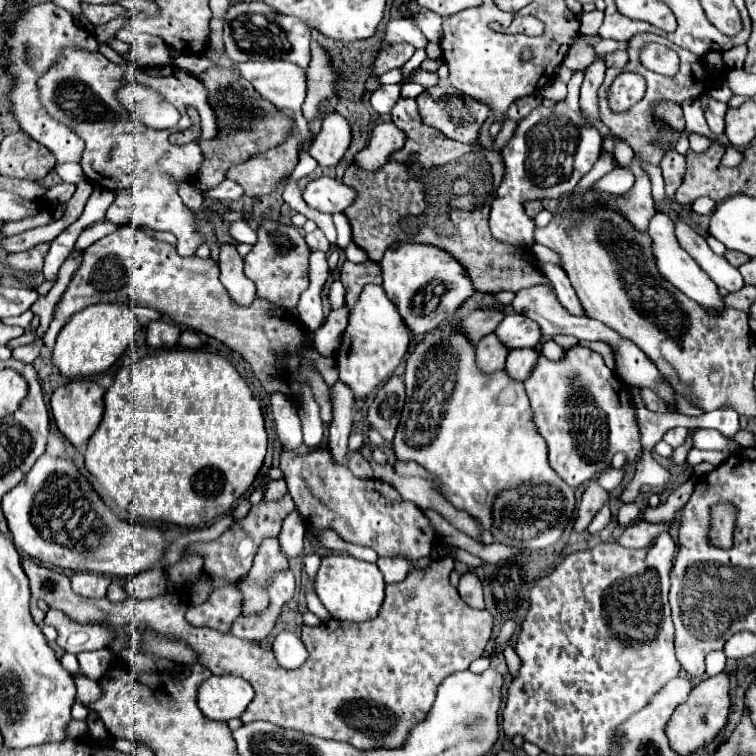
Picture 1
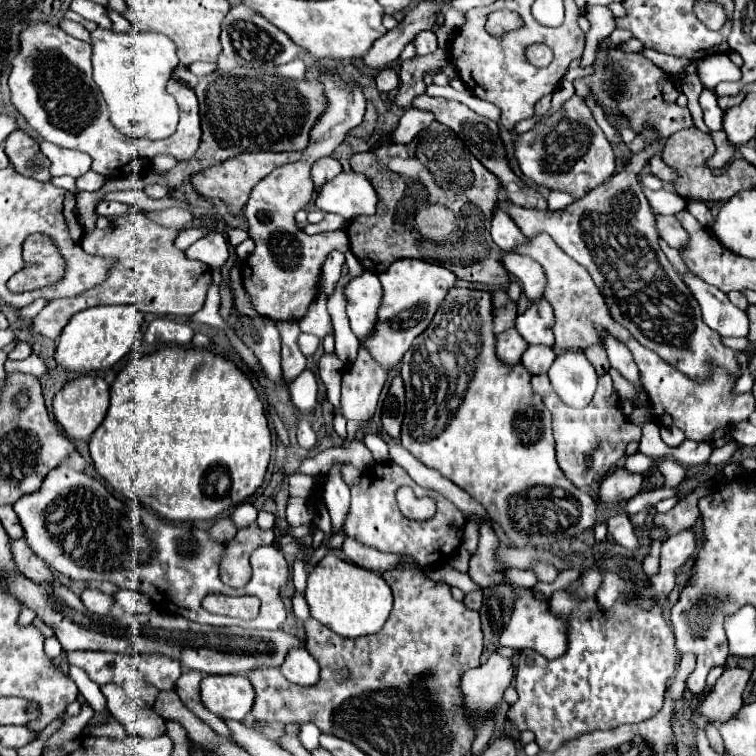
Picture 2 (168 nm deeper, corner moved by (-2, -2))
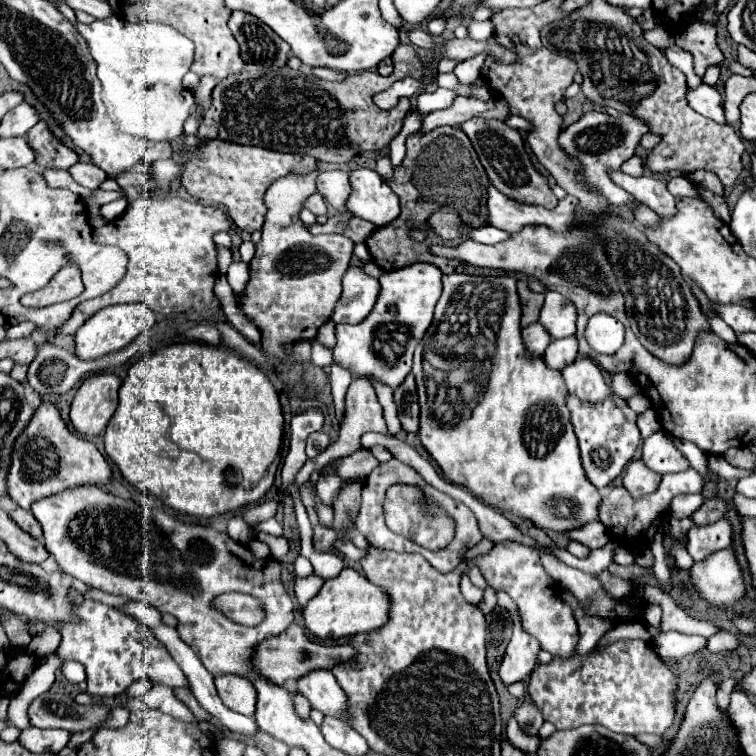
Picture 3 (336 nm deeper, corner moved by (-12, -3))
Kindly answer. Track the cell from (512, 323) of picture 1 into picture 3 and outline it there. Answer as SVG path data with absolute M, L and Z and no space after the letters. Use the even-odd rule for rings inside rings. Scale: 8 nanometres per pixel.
M546 292L544 306L540 310L540 324L548 328L552 338L566 338L576 332L576 308L558 292Z

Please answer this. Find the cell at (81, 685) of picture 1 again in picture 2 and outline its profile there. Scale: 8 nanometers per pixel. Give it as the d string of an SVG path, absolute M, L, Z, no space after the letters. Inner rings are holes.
M84 703L84 707L82 707L80 715L76 715L76 717L64 717L64 719L62 719L62 727L60 727L52 737L48 737L48 739L46 739L46 743L44 743L42 751L58 749L62 743L66 743L66 741L70 741L70 739L80 737L82 727L92 719L92 715L94 715L94 711Z

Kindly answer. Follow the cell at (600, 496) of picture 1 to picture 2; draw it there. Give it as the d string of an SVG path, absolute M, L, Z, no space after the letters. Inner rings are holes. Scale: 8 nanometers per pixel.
M618 467L616 471L612 471L610 475L604 477L604 481L600 483L600 501L606 505L616 505L622 503L630 497L634 497L636 493L640 493L644 475L638 473L630 473L624 467Z

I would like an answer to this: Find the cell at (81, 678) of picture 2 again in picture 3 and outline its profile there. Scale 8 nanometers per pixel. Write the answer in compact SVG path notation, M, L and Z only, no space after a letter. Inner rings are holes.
M64 662L62 664L62 674L72 682L72 684L80 684L84 682L86 674L84 674L84 666L78 662Z

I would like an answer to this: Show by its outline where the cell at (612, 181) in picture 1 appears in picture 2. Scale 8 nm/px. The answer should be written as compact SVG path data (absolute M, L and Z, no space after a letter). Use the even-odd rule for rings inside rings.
M550 191L550 195L548 195L548 209L550 211L558 211L558 209L564 209L564 207L567 207L574 201L575 199L568 193Z

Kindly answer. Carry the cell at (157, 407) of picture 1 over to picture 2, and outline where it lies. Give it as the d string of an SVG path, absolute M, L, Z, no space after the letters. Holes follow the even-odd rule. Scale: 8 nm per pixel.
M164 345L150 354L146 354L138 359L129 360L118 373L116 381L110 387L110 395L108 395L108 383L100 377L100 375L82 375L76 377L72 381L68 381L54 397L54 417L56 421L62 425L64 433L70 439L82 439L88 441L92 435L92 461L96 465L96 471L118 491L124 493L128 497L140 499L144 505L152 507L160 517L170 519L170 521L186 521L186 519L212 519L224 511L228 511L230 507L240 505L244 499L248 499L264 481L266 469L268 469L268 461L270 461L270 429L268 429L268 419L264 413L264 405L256 393L256 389L252 387L252 383L246 379L246 375L228 359L220 354L214 354L205 348L187 348L183 346Z

